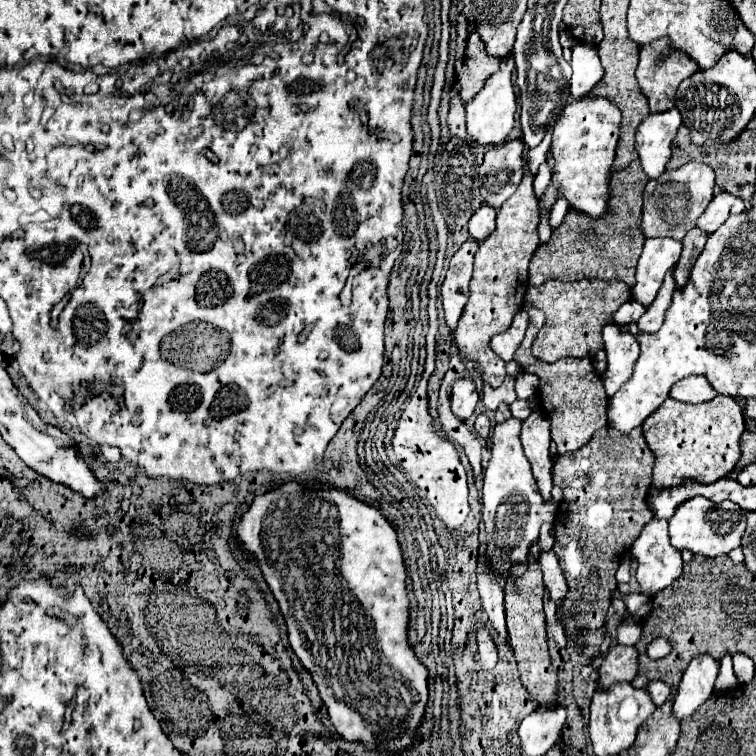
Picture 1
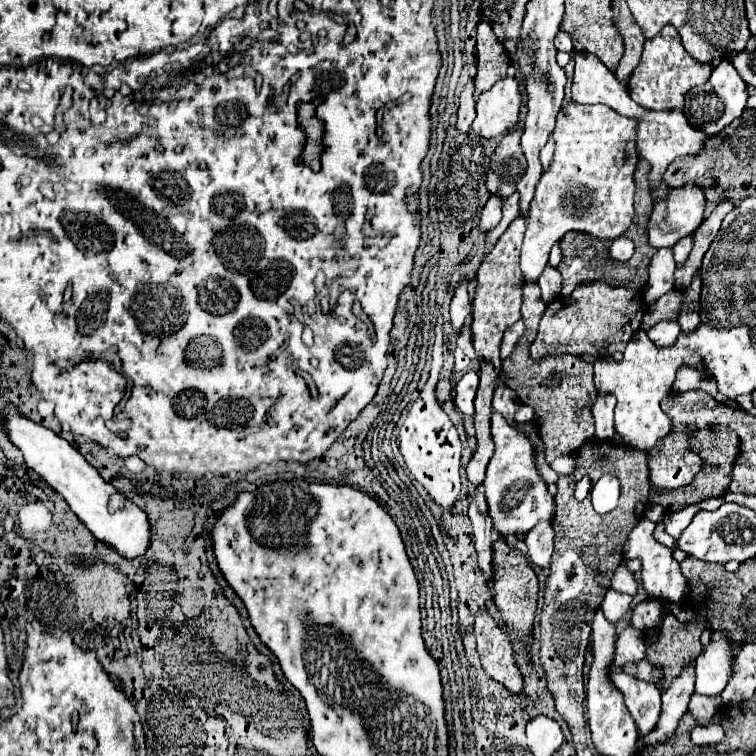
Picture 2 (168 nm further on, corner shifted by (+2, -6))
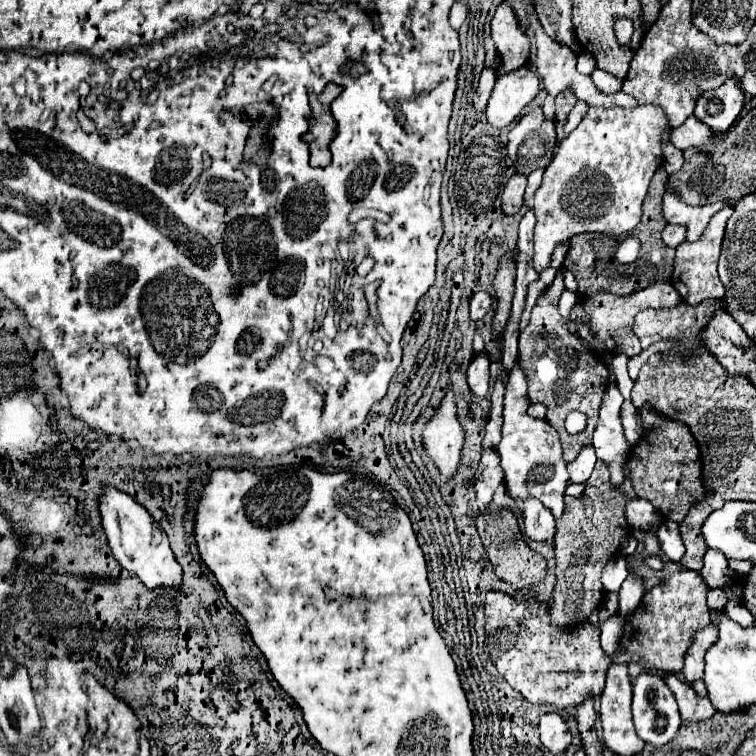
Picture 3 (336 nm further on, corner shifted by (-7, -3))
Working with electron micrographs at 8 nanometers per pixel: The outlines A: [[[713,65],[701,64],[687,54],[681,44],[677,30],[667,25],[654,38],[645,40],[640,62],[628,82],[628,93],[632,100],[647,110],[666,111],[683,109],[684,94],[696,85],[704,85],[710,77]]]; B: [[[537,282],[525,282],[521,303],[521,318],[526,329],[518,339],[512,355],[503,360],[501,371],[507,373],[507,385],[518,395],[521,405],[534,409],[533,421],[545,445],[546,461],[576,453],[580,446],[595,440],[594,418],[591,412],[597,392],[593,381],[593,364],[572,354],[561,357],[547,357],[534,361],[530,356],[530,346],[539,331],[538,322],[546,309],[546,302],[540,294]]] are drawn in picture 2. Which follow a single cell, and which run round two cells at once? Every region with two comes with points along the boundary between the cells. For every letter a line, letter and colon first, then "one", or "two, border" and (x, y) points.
A: one
B: one

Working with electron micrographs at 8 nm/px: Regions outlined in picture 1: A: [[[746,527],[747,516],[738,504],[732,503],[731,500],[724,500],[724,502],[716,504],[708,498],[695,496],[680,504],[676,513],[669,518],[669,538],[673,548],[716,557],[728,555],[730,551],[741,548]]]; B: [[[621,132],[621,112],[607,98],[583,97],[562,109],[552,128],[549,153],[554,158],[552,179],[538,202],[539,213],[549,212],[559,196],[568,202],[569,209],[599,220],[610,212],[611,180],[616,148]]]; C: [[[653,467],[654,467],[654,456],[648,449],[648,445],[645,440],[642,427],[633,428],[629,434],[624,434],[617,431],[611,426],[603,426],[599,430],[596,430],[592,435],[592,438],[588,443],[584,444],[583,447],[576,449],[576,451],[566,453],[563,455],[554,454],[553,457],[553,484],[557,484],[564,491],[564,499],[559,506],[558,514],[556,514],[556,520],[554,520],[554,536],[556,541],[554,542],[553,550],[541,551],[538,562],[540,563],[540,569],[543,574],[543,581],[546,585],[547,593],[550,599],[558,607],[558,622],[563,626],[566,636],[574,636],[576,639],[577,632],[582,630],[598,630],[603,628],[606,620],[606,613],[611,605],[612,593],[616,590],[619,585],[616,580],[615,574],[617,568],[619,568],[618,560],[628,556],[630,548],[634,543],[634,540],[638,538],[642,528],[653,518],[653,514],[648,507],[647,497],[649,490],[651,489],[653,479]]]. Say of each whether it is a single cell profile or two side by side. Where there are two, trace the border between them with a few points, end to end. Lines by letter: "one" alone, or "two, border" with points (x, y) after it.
A: one
B: one
C: two, border (553, 550), (567, 586), (567, 592), (558, 607)

